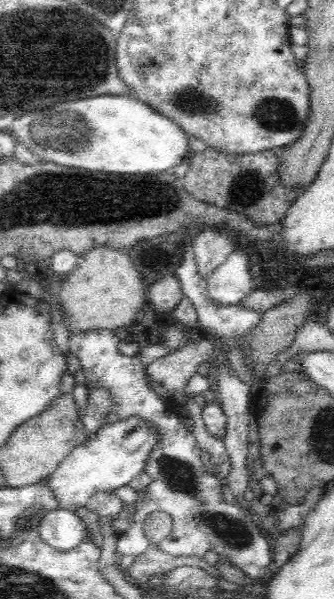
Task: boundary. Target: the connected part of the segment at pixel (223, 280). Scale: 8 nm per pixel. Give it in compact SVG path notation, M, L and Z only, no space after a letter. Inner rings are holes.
M239 248L234 249L225 263L208 278L208 298L222 307L243 303L248 294L254 291L249 270L249 256Z

